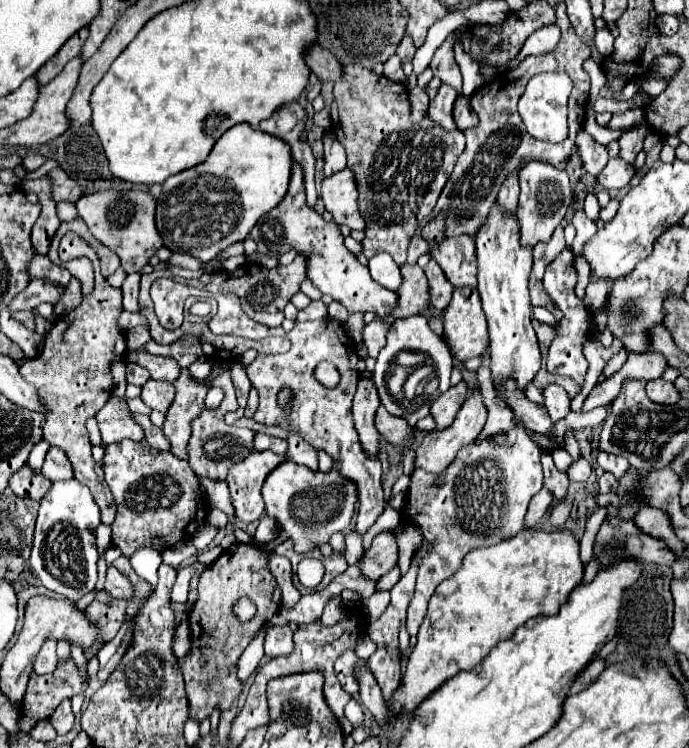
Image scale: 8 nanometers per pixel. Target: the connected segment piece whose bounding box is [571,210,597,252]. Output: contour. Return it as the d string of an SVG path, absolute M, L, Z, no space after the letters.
M577 210L577 212L575 212L575 216L573 216L573 226L577 228L577 236L575 236L575 242L573 242L571 250L573 250L573 252L581 252L581 250L583 250L583 244L585 244L587 240L591 240L591 236L595 236L597 226L585 216L583 210Z

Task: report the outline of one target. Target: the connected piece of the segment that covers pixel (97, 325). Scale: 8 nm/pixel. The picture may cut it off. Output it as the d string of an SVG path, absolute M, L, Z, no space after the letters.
M67 232L59 245L59 257L63 262L77 256L87 256L95 266L95 290L83 298L83 302L63 318L57 318L51 332L45 338L45 346L37 358L21 366L21 376L33 384L39 392L39 400L47 404L47 416L43 424L43 438L51 446L59 446L69 456L75 480L89 486L95 502L101 508L103 524L111 524L115 518L115 500L107 482L103 480L103 468L91 456L91 442L87 436L85 422L103 408L113 392L111 364L115 360L127 360L127 336L119 326L123 312L123 292L113 288L101 276L101 264L95 250L75 232Z

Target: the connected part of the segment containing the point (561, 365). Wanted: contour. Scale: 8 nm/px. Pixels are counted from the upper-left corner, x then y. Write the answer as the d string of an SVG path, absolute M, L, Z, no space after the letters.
M564 249L557 257L557 260L547 266L547 272L543 276L543 286L545 286L547 294L557 304L557 308L563 312L563 318L555 326L555 340L549 346L547 370L549 372L575 372L575 382L579 382L583 386L585 376L587 376L587 368L589 368L589 362L583 354L583 344L593 334L591 334L591 314L589 314L583 298L579 298L575 294L577 272L572 264L573 257L570 249Z

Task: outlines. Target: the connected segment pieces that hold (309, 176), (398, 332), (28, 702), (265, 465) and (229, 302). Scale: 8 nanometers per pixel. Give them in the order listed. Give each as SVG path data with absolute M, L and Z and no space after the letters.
M287 104L279 108L271 118L263 120L259 128L263 132L269 132L281 140L285 140L297 162L305 166L305 188L307 188L307 204L313 208L317 202L317 190L315 190L315 156L311 152L311 146L303 140L305 132L305 122L307 122L307 112L301 104Z
M409 316L409 318L395 320L395 324L389 328L389 332L387 332L387 344L381 348L381 352L379 352L379 356L377 356L377 364L375 364L375 370L373 370L373 382L375 382L377 390L379 390L381 404L383 404L389 412L391 412L393 416L403 416L405 420L409 420L409 424L415 424L417 420L421 420L423 416L429 414L429 404L431 404L433 398L427 398L425 406L417 406L417 410L413 412L413 410L401 406L395 398L391 398L391 394L389 394L389 390L387 390L387 380L385 380L391 362L393 362L395 356L397 356L399 352L403 352L403 350L409 350L409 352L423 352L423 354L427 354L427 356L435 362L435 366L439 368L439 370L437 370L437 372L439 372L439 390L437 390L437 394L449 390L449 386L451 386L451 384L449 384L449 376L451 376L451 370L453 370L453 356L451 356L451 350L447 348L447 342L445 342L443 338L439 338L437 334L433 334L433 330L429 328L429 322L427 322L425 316Z
M73 660L59 662L55 672L45 676L33 672L29 678L27 694L23 698L23 716L19 720L21 730L29 732L37 720L49 718L65 698L71 698L85 688L87 684L79 676Z
M263 450L263 452L249 454L229 470L227 484L229 484L229 492L235 506L235 516L239 520L255 522L261 518L261 514L265 512L265 504L261 498L263 480L283 460L285 460L285 454Z
M229 292L227 296L213 294L213 298L221 306L217 316L213 316L213 320L211 320L211 330L215 334L233 334L233 336L243 336L243 338L253 338L253 340L261 340L261 338L269 338L269 336L285 338L287 332L281 326L267 328L263 324L253 322L243 312L243 308L239 304L239 296L235 296L233 292Z

